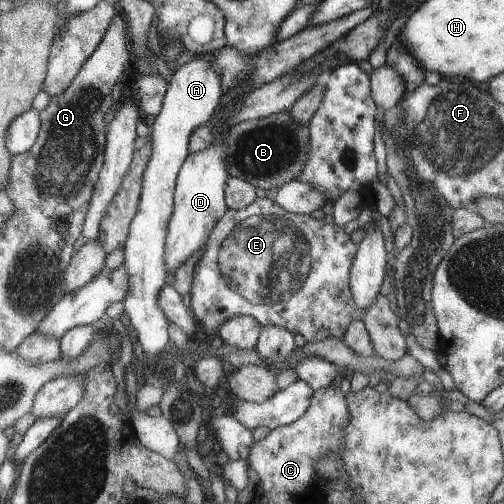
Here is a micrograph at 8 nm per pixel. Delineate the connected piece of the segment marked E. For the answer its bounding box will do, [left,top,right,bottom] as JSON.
[189,197,355,343]

